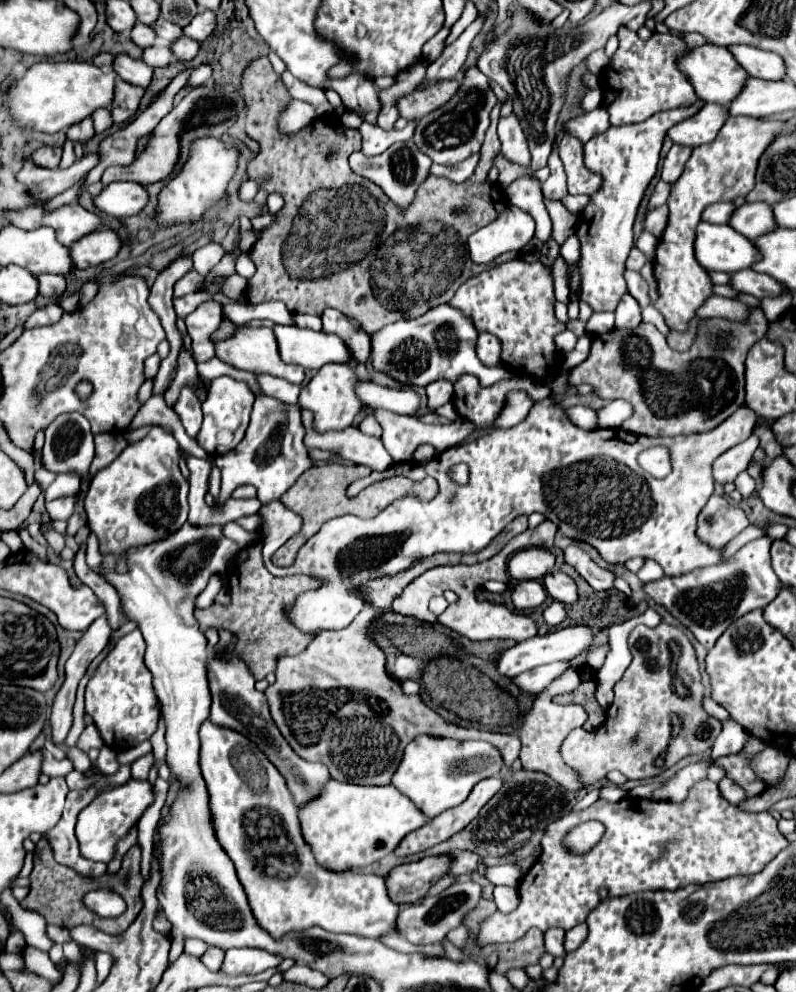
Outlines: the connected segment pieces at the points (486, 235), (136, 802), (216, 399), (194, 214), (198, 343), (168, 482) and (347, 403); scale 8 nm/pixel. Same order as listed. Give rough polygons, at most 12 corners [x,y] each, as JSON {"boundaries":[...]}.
{"boundaries":[[[507,207],[493,223],[469,237],[475,263],[505,251],[521,251],[535,221]],[[141,779],[107,789],[79,813],[83,855],[115,859],[117,841],[155,799]],[[229,375],[203,403],[203,449],[231,451],[245,437],[255,397]],[[203,137],[159,193],[157,223],[199,221],[237,167],[237,149]],[[205,301],[187,315],[197,363],[215,357],[209,335],[223,313],[217,301]],[[163,427],[89,483],[87,525],[127,571],[129,549],[187,521],[179,443]],[[327,365],[301,389],[315,429],[345,429],[363,403],[357,373]]]}

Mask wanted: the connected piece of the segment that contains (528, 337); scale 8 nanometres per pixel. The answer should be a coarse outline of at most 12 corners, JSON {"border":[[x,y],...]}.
{"border":[[539,261],[467,279],[449,303],[533,379],[557,363],[553,279]]}

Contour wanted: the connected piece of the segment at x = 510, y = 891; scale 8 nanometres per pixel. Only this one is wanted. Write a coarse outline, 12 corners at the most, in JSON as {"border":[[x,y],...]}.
{"border":[[495,887],[495,905],[511,913],[519,905],[515,887]]}

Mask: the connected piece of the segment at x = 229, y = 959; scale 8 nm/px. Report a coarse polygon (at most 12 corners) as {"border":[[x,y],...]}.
{"border":[[229,949],[221,971],[255,975],[283,959],[263,949]]}

